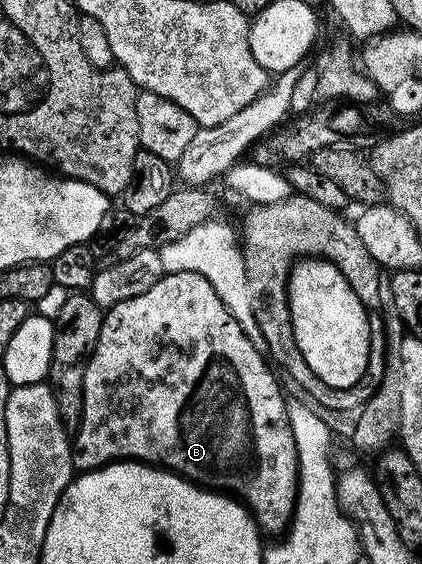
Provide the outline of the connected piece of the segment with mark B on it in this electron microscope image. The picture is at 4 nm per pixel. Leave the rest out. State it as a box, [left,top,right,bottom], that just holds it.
[70,271,298,535]

